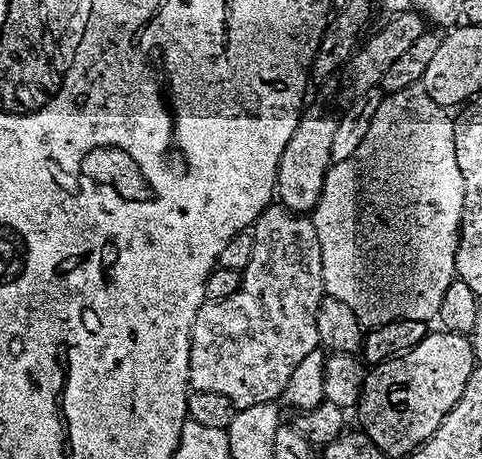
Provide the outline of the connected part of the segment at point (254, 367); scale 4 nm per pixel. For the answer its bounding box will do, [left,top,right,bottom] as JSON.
[189,205,325,408]

